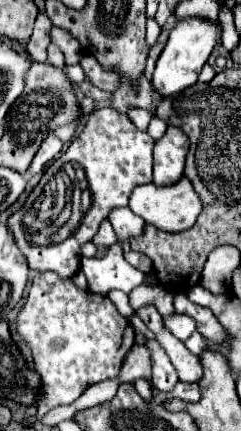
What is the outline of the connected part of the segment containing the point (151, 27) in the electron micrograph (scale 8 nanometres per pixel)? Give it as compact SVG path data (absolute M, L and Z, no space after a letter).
M148 18L146 23L146 41L152 47L161 33L161 28L154 18Z

